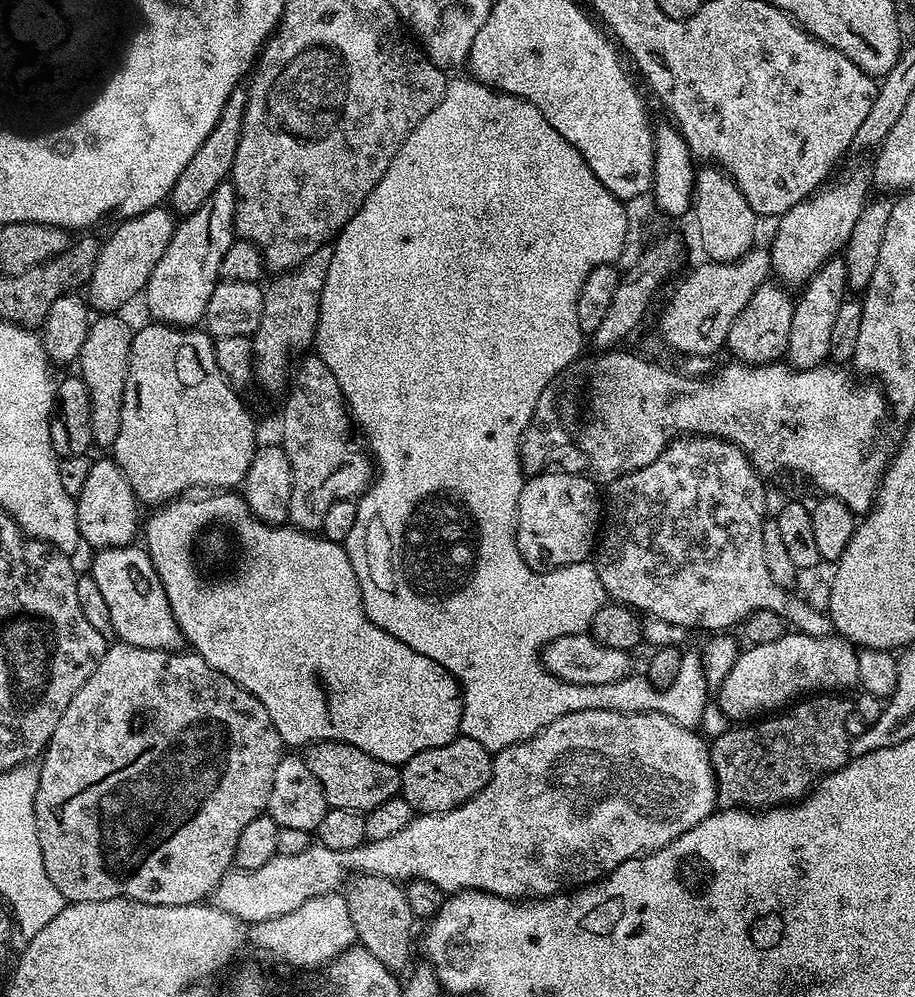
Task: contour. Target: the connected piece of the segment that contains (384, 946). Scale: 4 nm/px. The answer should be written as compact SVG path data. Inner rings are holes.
M356 874L347 881L342 895L346 902L346 910L350 910L350 922L354 922L354 932L359 945L388 969L395 972L403 971L401 969L410 958L414 923L404 888L397 881L385 876Z

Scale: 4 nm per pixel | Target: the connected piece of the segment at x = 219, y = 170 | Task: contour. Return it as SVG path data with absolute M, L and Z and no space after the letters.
M237 86L230 94L230 98L226 98L226 106L222 106L222 114L218 114L218 122L214 122L214 130L206 134L206 142L202 142L202 146L194 150L194 158L186 162L182 174L178 174L178 182L174 182L170 197L170 208L173 213L181 217L194 214L194 210L198 210L198 206L202 206L202 202L206 202L206 198L210 198L210 194L214 194L214 190L218 190L218 186L231 177L234 154L238 154L238 142L242 134L247 101L248 90L244 86Z

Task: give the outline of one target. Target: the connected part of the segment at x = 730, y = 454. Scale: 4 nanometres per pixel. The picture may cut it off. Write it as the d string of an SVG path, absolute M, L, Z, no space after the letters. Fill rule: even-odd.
M686 436L677 438L654 458L648 466L642 466L630 474L622 474L617 480L607 485L608 493L602 496L602 527L598 532L598 539L594 549L594 563L598 570L598 578L602 578L605 593L615 603L627 604L641 614L655 618L665 625L677 624L680 628L705 628L708 634L723 633L739 625L752 612L770 610L784 619L785 625L791 626L795 631L807 636L827 637L833 631L832 620L821 609L810 606L803 595L791 596L789 589L778 586L770 578L770 570L766 566L766 550L764 549L764 525L766 517L763 516L764 503L768 496L764 493L765 481L750 458L741 448L728 440L721 440L718 436Z

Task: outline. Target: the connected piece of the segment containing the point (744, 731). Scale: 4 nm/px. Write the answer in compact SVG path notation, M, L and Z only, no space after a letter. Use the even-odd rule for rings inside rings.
M809 695L779 714L769 715L759 722L748 722L743 726L729 727L728 731L722 733L720 737L713 739L710 744L710 755L712 773L716 776L716 794L719 803L725 808L739 806L749 810L784 806L807 796L817 781L830 772L837 772L841 764L848 763L850 737L846 732L845 721L850 704L849 701L847 704L840 696L843 695Z

